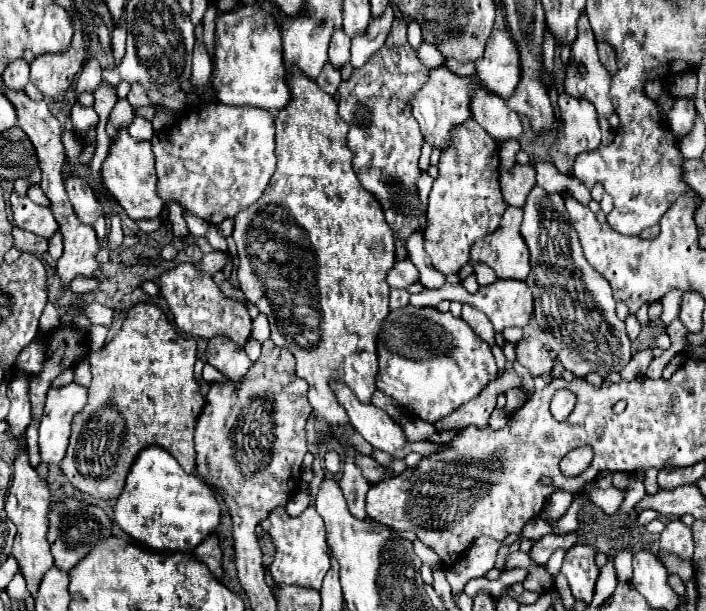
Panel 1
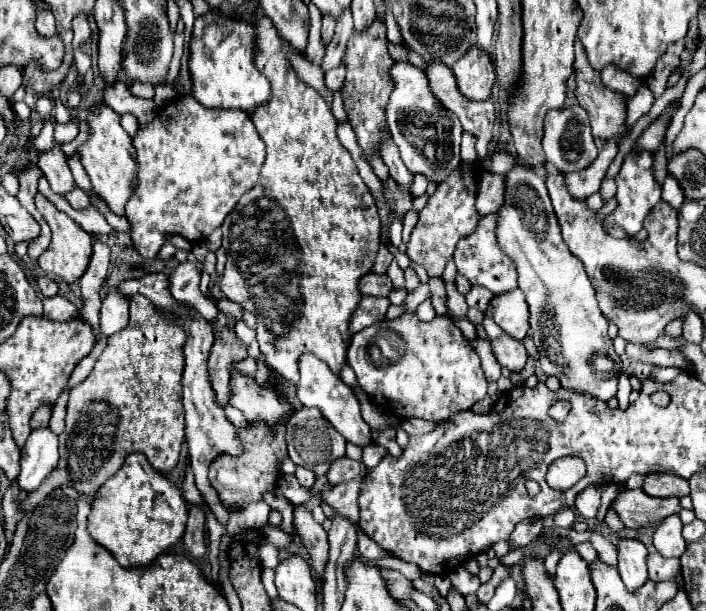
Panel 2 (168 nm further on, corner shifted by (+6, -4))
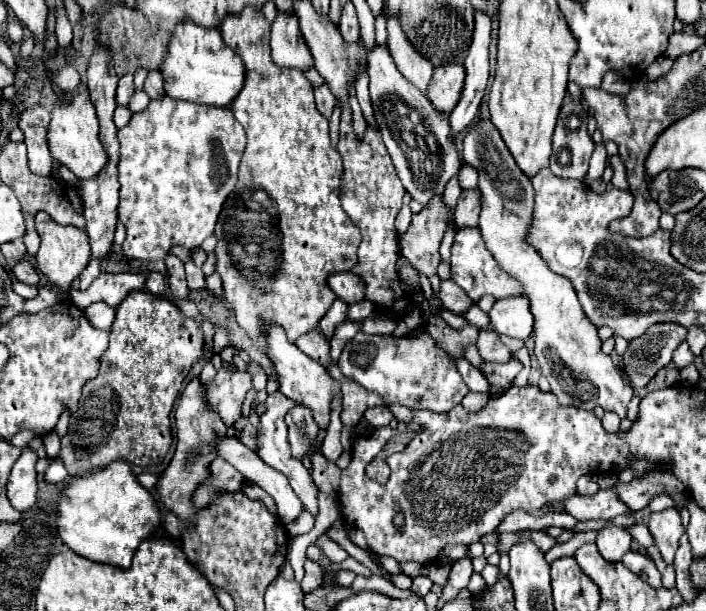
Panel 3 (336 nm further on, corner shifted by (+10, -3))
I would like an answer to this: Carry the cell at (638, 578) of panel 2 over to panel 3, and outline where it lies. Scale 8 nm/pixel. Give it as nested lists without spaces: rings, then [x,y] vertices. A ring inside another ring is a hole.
[[[604,526],[596,538],[596,546],[608,562],[620,562],[622,556],[630,552],[630,542],[632,536],[618,526]]]

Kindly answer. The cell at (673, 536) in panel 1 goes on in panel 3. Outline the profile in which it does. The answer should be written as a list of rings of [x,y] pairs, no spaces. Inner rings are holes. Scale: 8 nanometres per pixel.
[[[668,508],[668,510],[662,510],[662,512],[652,512],[648,528],[650,528],[654,544],[660,550],[664,562],[672,564],[676,548],[678,548],[678,540],[684,532],[678,510]]]

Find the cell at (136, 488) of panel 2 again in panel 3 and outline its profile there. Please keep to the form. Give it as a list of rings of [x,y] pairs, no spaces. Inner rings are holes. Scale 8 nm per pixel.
[[[126,460],[110,462],[106,468],[70,480],[58,502],[58,530],[76,554],[94,562],[130,568],[132,558],[142,540],[156,534],[162,524],[162,514],[156,498],[138,482]]]

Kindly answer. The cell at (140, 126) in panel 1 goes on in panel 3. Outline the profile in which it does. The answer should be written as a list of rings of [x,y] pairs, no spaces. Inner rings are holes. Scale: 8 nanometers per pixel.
[[[118,106],[116,108],[116,112],[114,112],[114,124],[116,124],[116,128],[126,126],[130,122],[130,118],[132,118],[132,112],[126,106]]]

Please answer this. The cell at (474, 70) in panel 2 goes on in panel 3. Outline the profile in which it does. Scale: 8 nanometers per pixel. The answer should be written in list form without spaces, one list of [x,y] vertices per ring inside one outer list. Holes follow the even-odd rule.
[[[446,64],[434,68],[434,78],[428,88],[428,98],[436,110],[450,112],[458,104],[458,94],[462,94],[462,82],[466,80],[466,70],[462,64]]]

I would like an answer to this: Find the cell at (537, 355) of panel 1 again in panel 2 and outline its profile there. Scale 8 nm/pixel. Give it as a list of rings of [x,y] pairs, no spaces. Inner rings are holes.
[[[508,335],[492,339],[492,353],[494,353],[496,361],[502,367],[506,367],[506,369],[510,369],[514,373],[522,371],[522,367],[526,365],[526,359],[528,359],[524,345],[520,341],[516,341],[516,339],[510,339]]]

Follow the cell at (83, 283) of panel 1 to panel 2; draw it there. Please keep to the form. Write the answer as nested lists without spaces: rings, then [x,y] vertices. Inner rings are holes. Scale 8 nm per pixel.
[[[36,277],[36,285],[38,285],[38,291],[44,295],[44,297],[54,297],[58,293],[58,287],[54,281],[50,281],[48,277]]]

